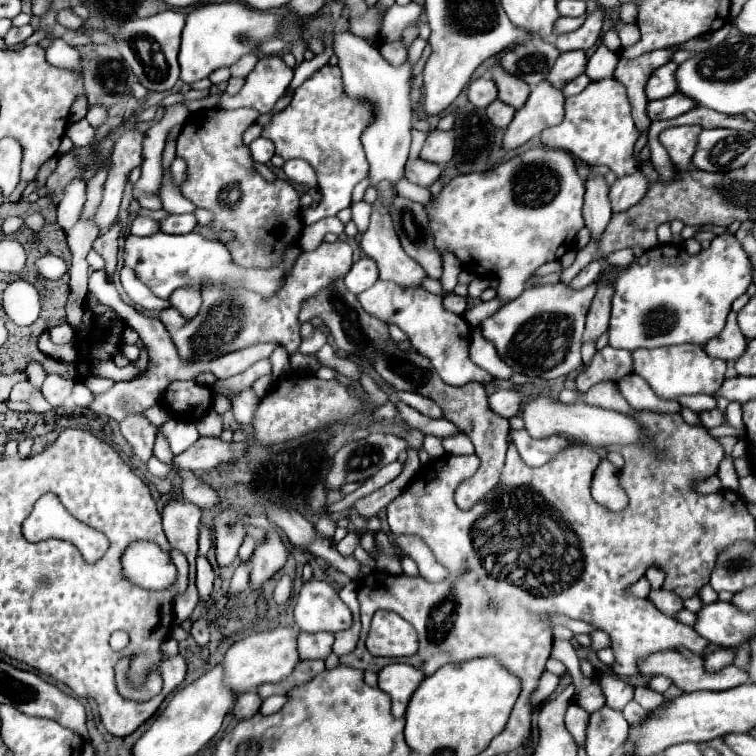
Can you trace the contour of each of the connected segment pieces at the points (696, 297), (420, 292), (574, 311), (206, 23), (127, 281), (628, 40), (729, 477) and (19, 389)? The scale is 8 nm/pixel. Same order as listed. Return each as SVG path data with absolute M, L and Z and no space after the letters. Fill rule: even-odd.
M734 235L714 237L710 247L702 249L698 255L688 255L682 245L658 245L650 251L644 251L644 255L638 257L630 267L612 269L618 271L618 279L614 283L616 293L611 301L610 327L607 331L609 345L628 351L640 347L654 349L682 343L692 343L700 347L706 345L710 339L714 339L714 335L722 333L732 301L746 293L752 281L752 265Z
M378 279L378 283L358 295L358 301L368 313L382 319L384 323L398 325L408 335L412 349L432 361L444 383L462 387L472 381L486 385L494 379L488 371L484 371L470 359L470 325L462 315L446 311L442 307L440 295L428 293L422 287L400 287L396 283Z
M562 281L528 287L520 297L508 301L480 323L482 335L494 343L500 359L516 373L542 379L564 377L578 369L580 337L594 293L594 283L584 289L572 289Z
M210 3L196 7L186 17L186 27L182 31L180 45L180 81L192 85L200 79L206 79L212 71L220 67L230 67L246 53L256 53L258 43L270 39L278 29L278 17L268 13L258 13L254 9L244 7L242 3Z
M124 267L122 271L120 271L120 281L122 281L122 287L124 287L124 291L128 293L128 297L134 301L134 303L138 303L140 307L144 307L144 309L148 309L148 311L162 311L162 309L166 309L166 307L170 307L170 301L168 299L158 299L158 297L154 297L152 295L152 291L144 285L144 283L140 283L138 279L136 279L136 275L128 269L128 267Z
M616 21L616 25L614 25L614 29L618 31L618 35L620 35L620 41L622 41L622 47L628 47L628 45L634 45L636 41L638 41L638 37L640 37L640 31L638 31L638 27L632 23L632 25L628 25L628 23L622 23L622 21Z
M724 457L718 469L718 477L722 481L722 485L730 491L738 491L738 475L734 469L734 459L732 457Z
M22 381L22 383L16 383L12 393L10 393L10 401L24 401L32 407L34 413L46 413L50 411L52 407L48 405L48 401L42 397L40 389L34 387L30 381Z

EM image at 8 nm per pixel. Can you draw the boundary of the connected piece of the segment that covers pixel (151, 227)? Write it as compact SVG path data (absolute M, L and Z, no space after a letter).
M136 217L130 225L130 233L134 233L134 235L154 235L158 231L160 231L158 221L152 221L148 217Z

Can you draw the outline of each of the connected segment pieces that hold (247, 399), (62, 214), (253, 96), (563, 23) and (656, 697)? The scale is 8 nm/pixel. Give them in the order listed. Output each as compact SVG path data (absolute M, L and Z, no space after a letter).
M246 389L242 391L234 405L232 405L232 411L234 411L234 417L236 421L242 425L242 427L250 427L252 425L252 415L254 415L254 409L258 405L258 397L252 395L252 389Z
M76 179L64 189L64 199L58 205L58 225L64 231L70 231L76 225L84 209L84 203L86 203L86 183L82 179Z
M262 57L252 73L246 77L244 87L236 93L220 93L220 101L216 103L218 109L230 111L240 107L256 109L258 113L270 113L274 103L284 95L292 81L292 69L278 57Z
M582 15L582 17L574 17L574 19L564 19L564 17L560 17L558 21L556 21L556 27L558 27L558 31L556 31L556 35L558 33L566 33L566 31L574 31L574 29L578 29L582 23L584 23L584 19L586 19L586 15Z
M644 685L644 687L636 687L634 701L638 701L646 711L652 711L652 709L656 709L656 707L660 707L664 703L664 695L656 693L648 685Z

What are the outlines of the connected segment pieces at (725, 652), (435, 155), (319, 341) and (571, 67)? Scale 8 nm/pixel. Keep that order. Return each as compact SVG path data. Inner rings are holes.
M718 649L716 653L706 657L706 669L708 671L718 671L734 661L734 651L732 649Z
M434 129L420 151L420 159L426 159L428 163L448 163L454 155L454 131L438 131Z
M316 328L311 338L302 339L299 351L306 355L316 354L326 342L326 335L320 329Z
M568 51L568 53L560 53L560 57L556 59L550 75L546 77L548 83L552 83L554 87L562 89L568 81L572 81L574 77L578 77L580 73L584 73L586 69L586 53L584 51Z

